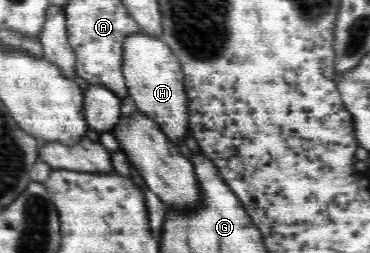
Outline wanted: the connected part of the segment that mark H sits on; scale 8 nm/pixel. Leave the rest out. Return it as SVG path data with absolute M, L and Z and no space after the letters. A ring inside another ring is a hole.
M143 32L130 34L124 44L124 72L129 95L138 111L152 119L173 143L185 143L189 133L189 108L180 61L163 41Z

